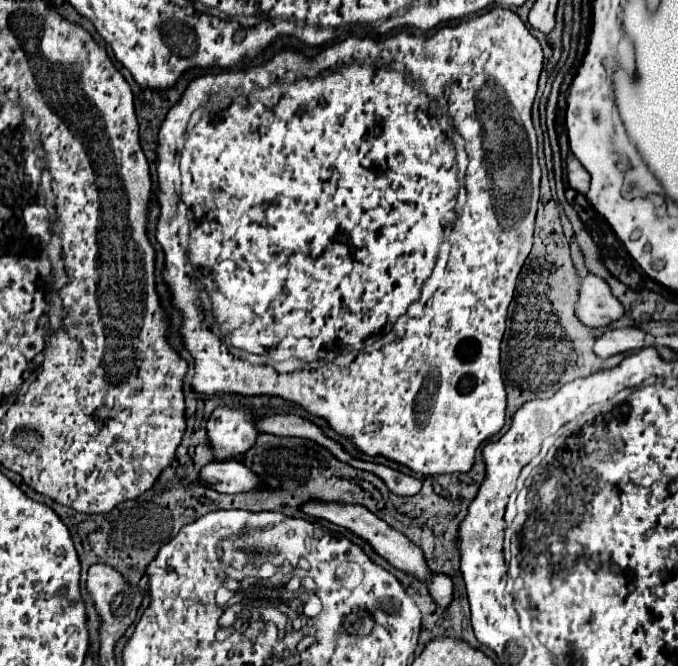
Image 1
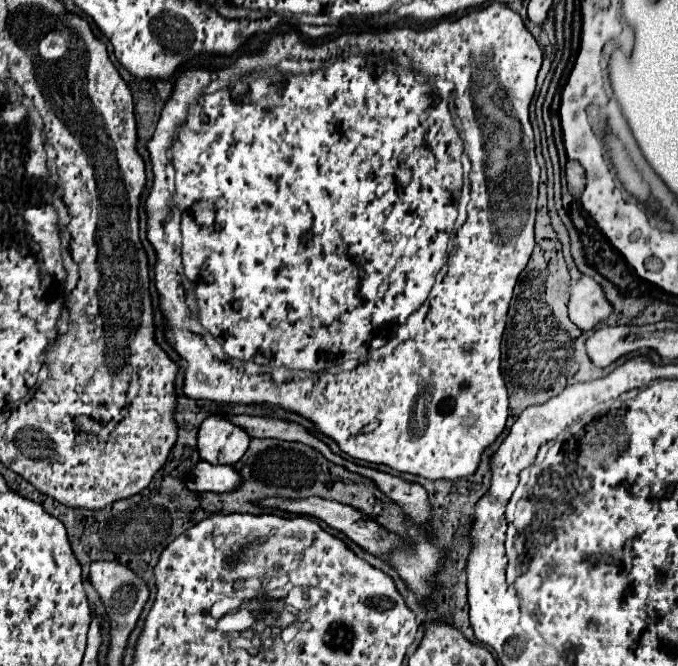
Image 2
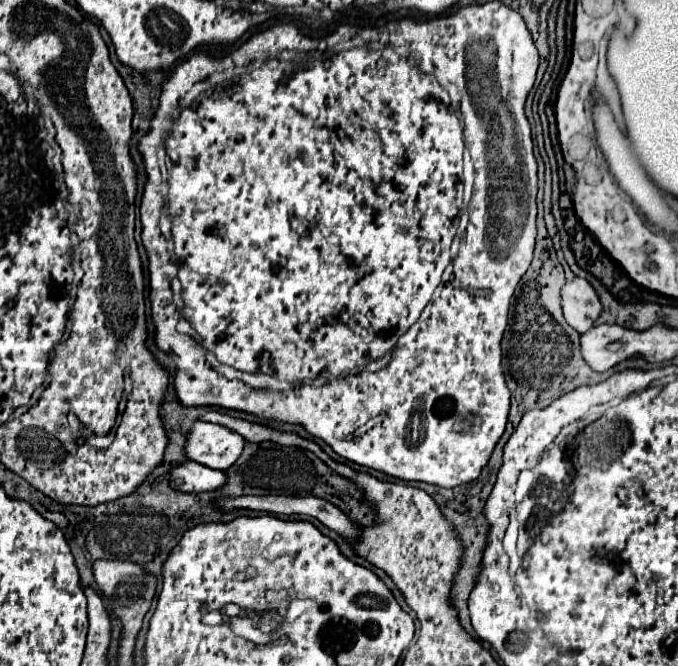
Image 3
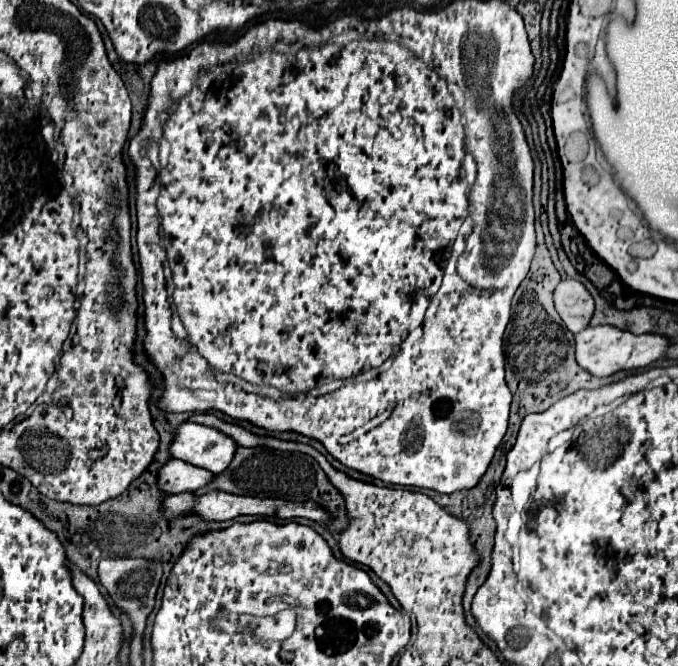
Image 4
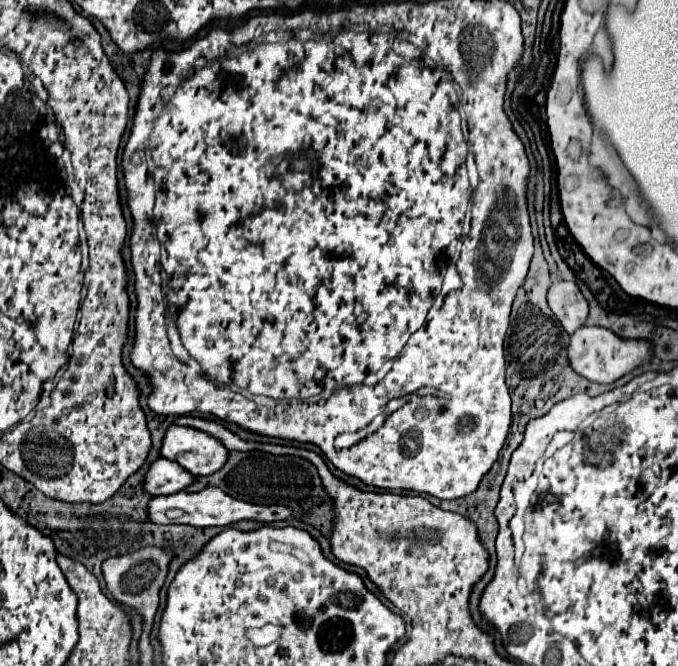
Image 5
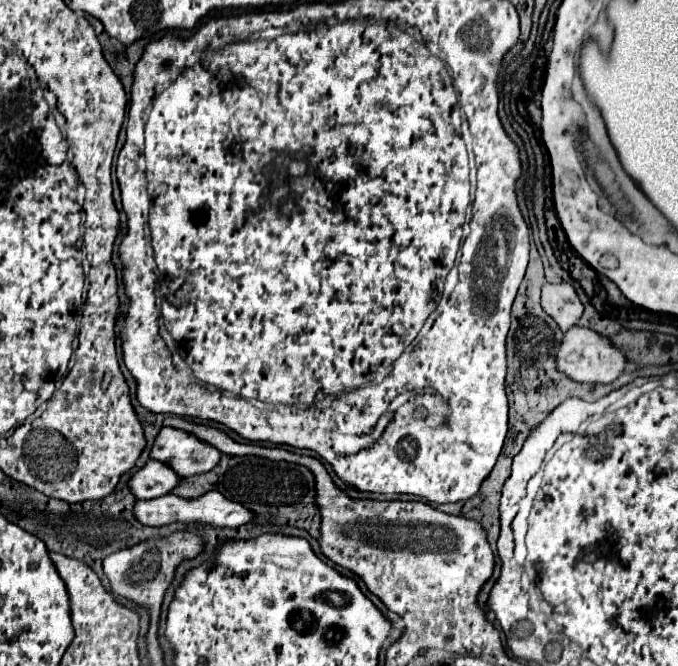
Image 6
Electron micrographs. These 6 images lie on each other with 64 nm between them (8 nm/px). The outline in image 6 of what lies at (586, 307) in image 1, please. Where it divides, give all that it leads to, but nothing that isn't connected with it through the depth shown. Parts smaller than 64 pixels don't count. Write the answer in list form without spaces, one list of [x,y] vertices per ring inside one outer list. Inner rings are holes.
[[[544,284],[542,288],[542,306],[558,322],[562,332],[568,332],[578,324],[584,314],[584,306],[572,284]]]

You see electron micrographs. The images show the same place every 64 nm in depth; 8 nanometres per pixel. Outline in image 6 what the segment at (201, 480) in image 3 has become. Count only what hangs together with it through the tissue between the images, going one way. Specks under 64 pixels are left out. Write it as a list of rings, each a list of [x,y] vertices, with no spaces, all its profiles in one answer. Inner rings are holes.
[[[148,460],[146,466],[132,476],[130,486],[140,500],[146,500],[170,494],[180,484],[180,480],[182,478],[168,464],[162,464],[158,460]]]

